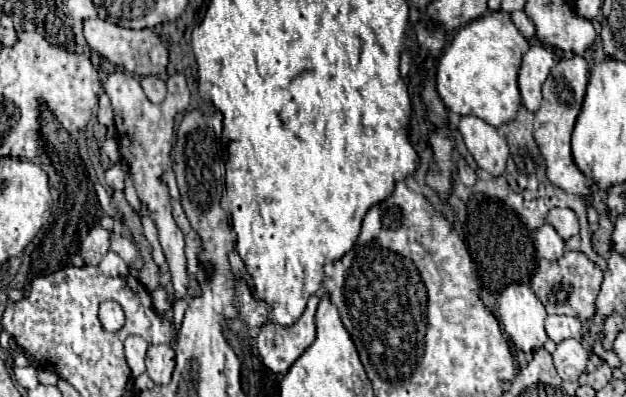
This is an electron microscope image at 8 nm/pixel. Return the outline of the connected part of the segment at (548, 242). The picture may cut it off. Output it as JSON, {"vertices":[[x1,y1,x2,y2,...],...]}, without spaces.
{"vertices":[[549,224,539,228,537,230,537,256,545,260,559,260,563,254,565,254,565,242,555,232,555,228,551,228]]}

